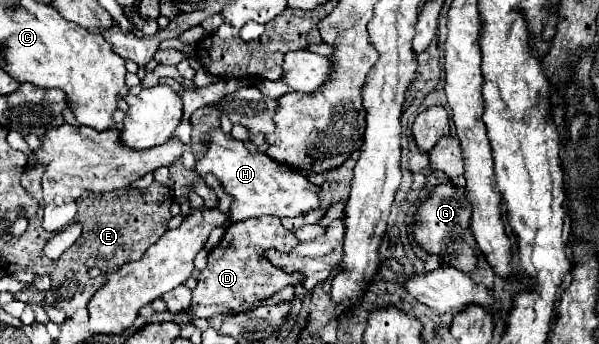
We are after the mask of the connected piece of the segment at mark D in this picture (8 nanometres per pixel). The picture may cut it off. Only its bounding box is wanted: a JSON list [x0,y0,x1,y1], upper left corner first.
[185,217,301,317]

